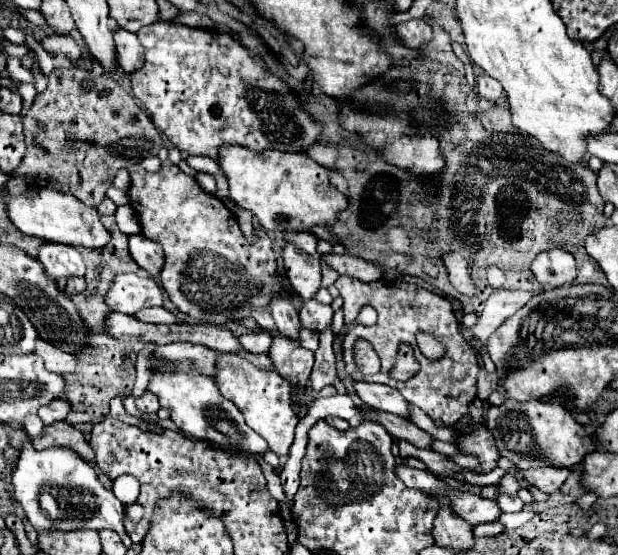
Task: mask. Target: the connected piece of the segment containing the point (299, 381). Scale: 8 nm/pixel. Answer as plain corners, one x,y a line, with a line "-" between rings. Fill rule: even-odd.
276,335
268,357
272,361
274,371
292,385
294,395
300,399
300,395
306,393
306,385
310,381
314,353
304,347
296,347
296,343
284,339
282,335

